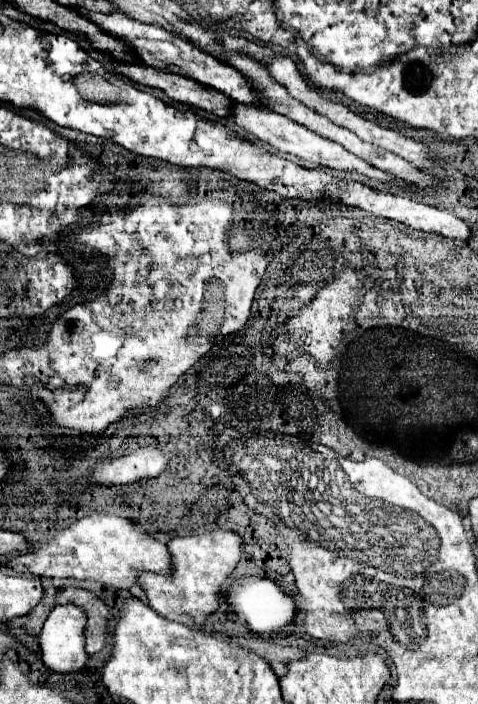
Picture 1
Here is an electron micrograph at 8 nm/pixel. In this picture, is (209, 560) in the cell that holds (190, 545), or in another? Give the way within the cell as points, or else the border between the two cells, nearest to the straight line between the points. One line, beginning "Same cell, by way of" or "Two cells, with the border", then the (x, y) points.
Same cell, by way of (200, 552)

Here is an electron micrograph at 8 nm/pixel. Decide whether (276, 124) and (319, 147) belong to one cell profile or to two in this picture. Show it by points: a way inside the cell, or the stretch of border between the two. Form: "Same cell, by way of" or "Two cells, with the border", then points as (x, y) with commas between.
Same cell, by way of (295, 139)

